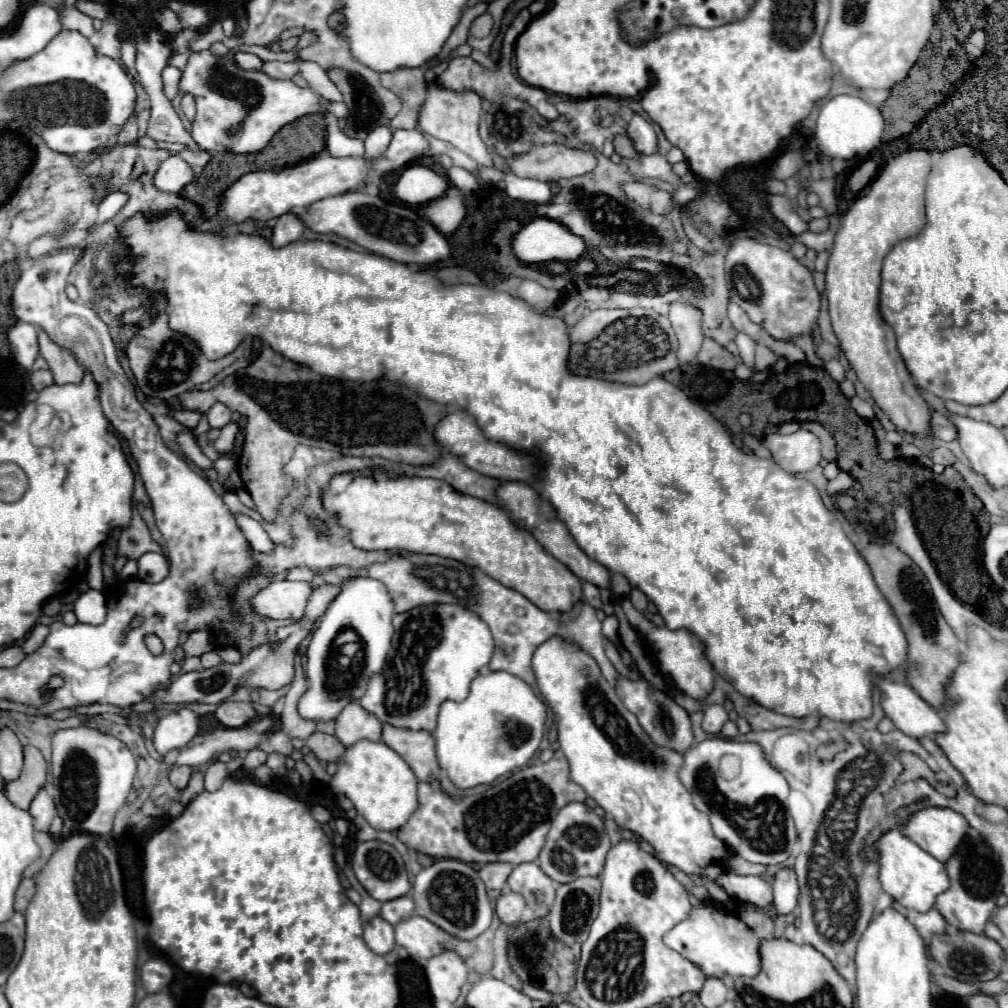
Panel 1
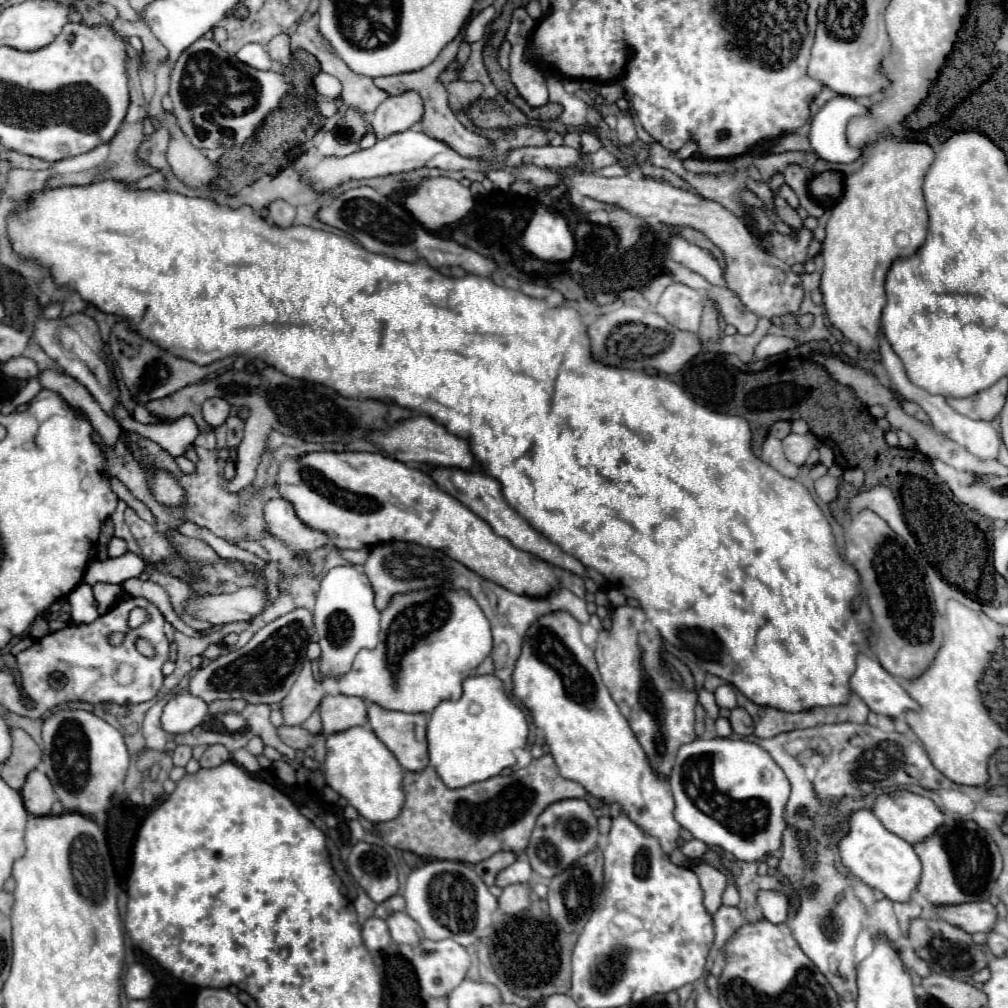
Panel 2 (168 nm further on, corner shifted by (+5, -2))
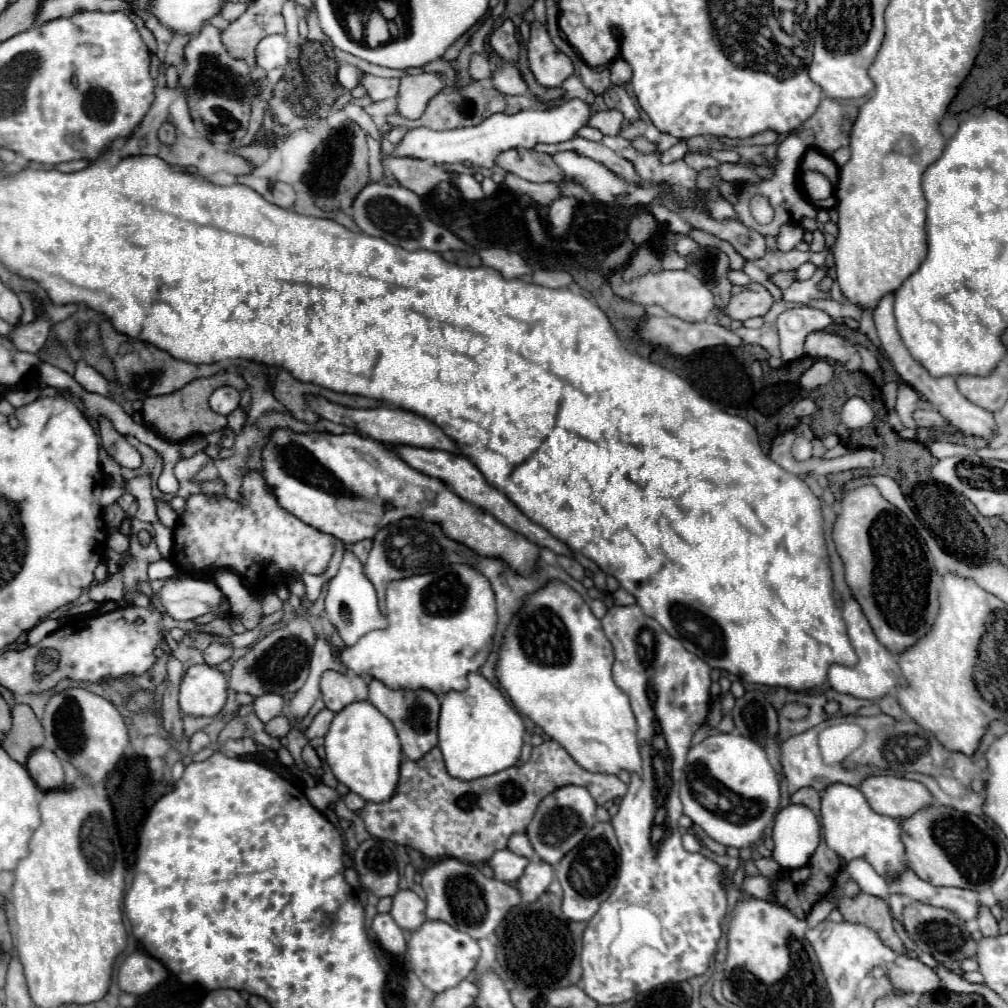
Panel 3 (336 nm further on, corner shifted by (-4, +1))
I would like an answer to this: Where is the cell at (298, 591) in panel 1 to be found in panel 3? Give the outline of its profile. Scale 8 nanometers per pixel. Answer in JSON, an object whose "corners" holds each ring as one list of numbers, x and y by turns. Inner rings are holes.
{"corners":[[175,579,159,591,165,611,173,619,197,619,219,611,225,593,211,579]]}

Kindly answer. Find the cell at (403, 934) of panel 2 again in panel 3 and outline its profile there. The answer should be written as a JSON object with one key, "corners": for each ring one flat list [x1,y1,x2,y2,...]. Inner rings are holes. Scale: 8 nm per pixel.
{"corners":[[401,889,393,897,391,917,395,919,395,923,401,929,417,931,425,923,425,905,423,905,423,899,419,899,419,895,415,895,409,889]]}

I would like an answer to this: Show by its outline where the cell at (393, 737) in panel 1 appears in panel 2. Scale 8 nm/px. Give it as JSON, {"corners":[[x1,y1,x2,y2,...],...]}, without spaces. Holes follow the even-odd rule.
{"corners":[[368,704,368,724,376,732,376,736,388,746,388,750,396,756,404,770,424,770,428,766,428,744,426,744,426,724,428,716,406,714,406,712,390,712,386,708,378,708,378,704]]}

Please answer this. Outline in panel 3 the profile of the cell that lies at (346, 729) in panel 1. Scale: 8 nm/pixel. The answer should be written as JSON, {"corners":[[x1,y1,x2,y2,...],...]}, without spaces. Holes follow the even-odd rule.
{"corners":[[327,671,321,677,321,691,323,691,323,701,327,709,333,713,339,713,347,705,355,701,367,701,367,679,365,677,355,677,353,673,335,673]]}

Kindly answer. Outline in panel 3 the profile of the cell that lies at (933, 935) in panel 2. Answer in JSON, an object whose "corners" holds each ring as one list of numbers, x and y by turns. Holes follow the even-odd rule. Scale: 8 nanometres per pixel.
{"corners":[[911,903,903,911,903,925,921,951,929,953,933,959,937,959,949,969,953,969,953,963,973,959,977,955,977,941,971,939,965,923,959,921,959,917,955,917,953,913,947,913,947,909,935,909,931,905]]}

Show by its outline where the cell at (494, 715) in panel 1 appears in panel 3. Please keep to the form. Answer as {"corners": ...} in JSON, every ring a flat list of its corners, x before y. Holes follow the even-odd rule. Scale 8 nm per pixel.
{"corners":[[469,673,469,689,443,695,439,715,439,749,447,773,461,781,487,777,513,767,521,757,525,723,505,695,481,673]]}

